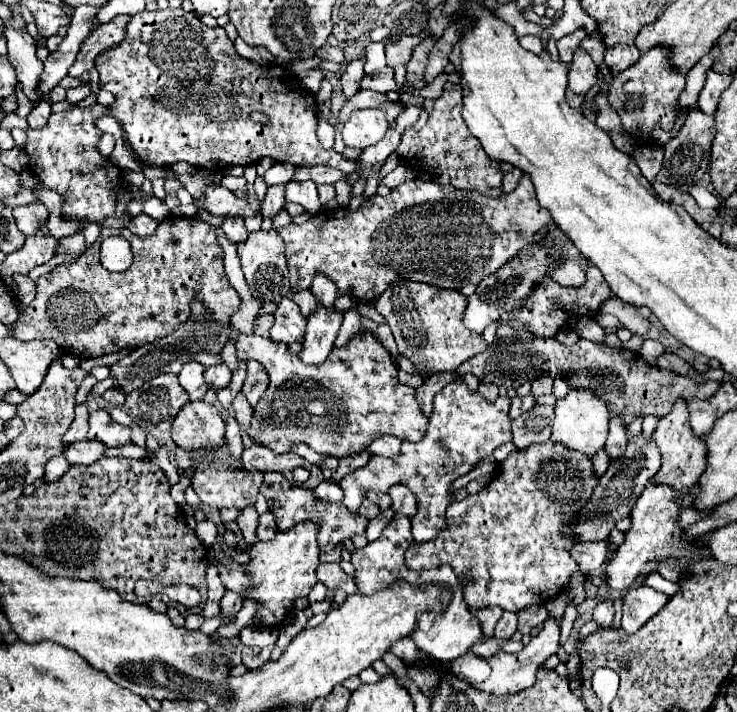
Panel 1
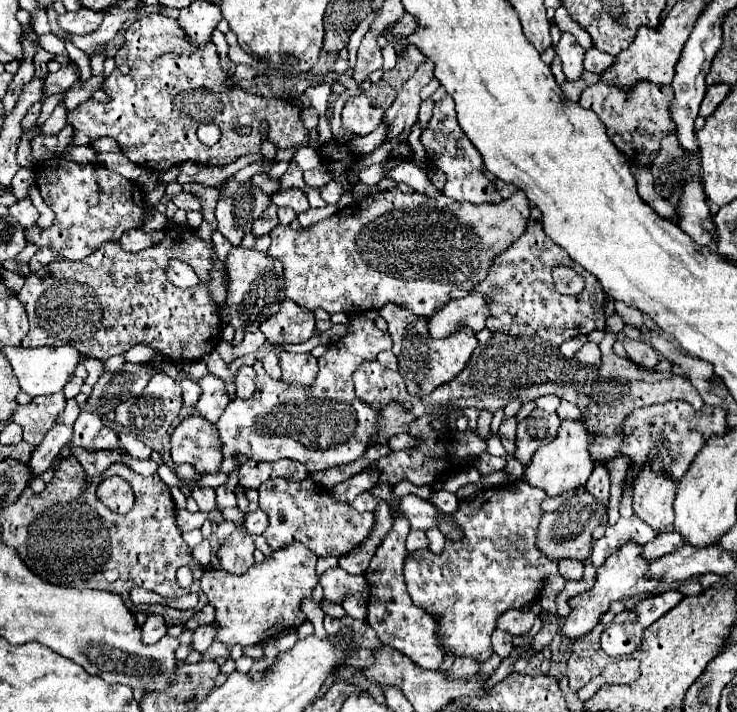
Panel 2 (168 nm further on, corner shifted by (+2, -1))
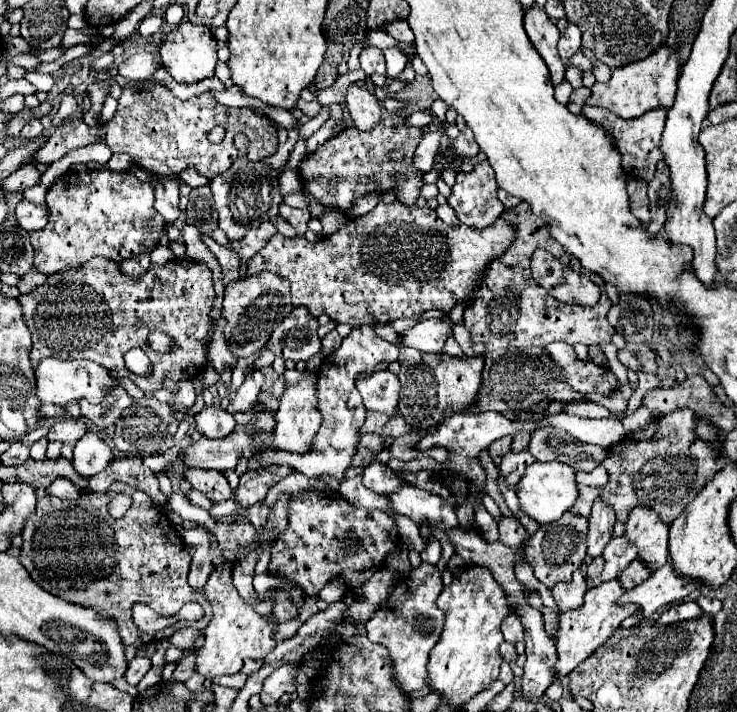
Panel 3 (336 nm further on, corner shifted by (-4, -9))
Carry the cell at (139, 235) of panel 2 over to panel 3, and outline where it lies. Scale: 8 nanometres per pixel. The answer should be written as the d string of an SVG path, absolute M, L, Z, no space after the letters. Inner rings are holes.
M149 255L133 257L133 261L123 261L123 263L121 263L121 273L127 275L127 277L139 277L139 275L143 275L149 267L151 267Z

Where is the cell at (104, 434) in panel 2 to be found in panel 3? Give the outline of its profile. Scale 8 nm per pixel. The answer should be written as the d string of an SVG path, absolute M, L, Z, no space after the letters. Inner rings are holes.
M89 431L77 441L71 465L75 467L75 471L81 477L89 479L89 477L97 475L101 469L105 469L105 465L109 465L109 461L113 461L111 449L105 445L105 441L101 441L95 433Z

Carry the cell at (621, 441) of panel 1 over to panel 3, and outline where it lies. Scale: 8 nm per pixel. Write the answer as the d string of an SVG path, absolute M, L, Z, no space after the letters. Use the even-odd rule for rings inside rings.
M595 501L591 517L589 517L589 531L587 531L587 555L599 557L605 545L611 541L611 529L615 525L613 509L605 505L605 501Z

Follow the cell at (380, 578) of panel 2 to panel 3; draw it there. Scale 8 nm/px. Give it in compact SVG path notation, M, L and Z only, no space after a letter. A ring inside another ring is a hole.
M421 565L393 589L391 597L381 603L379 611L365 623L371 643L385 645L391 659L391 675L401 693L411 693L425 687L427 657L431 647L439 641L445 614L436 606L443 583L436 565ZM432 619L432 622L431 622Z

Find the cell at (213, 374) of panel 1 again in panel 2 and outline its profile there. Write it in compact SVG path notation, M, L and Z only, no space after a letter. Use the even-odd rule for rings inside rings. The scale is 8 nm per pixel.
M209 373L199 381L199 387L203 389L201 399L197 401L197 411L201 417L205 417L211 423L217 423L223 409L229 403L229 395L225 389L225 379Z

